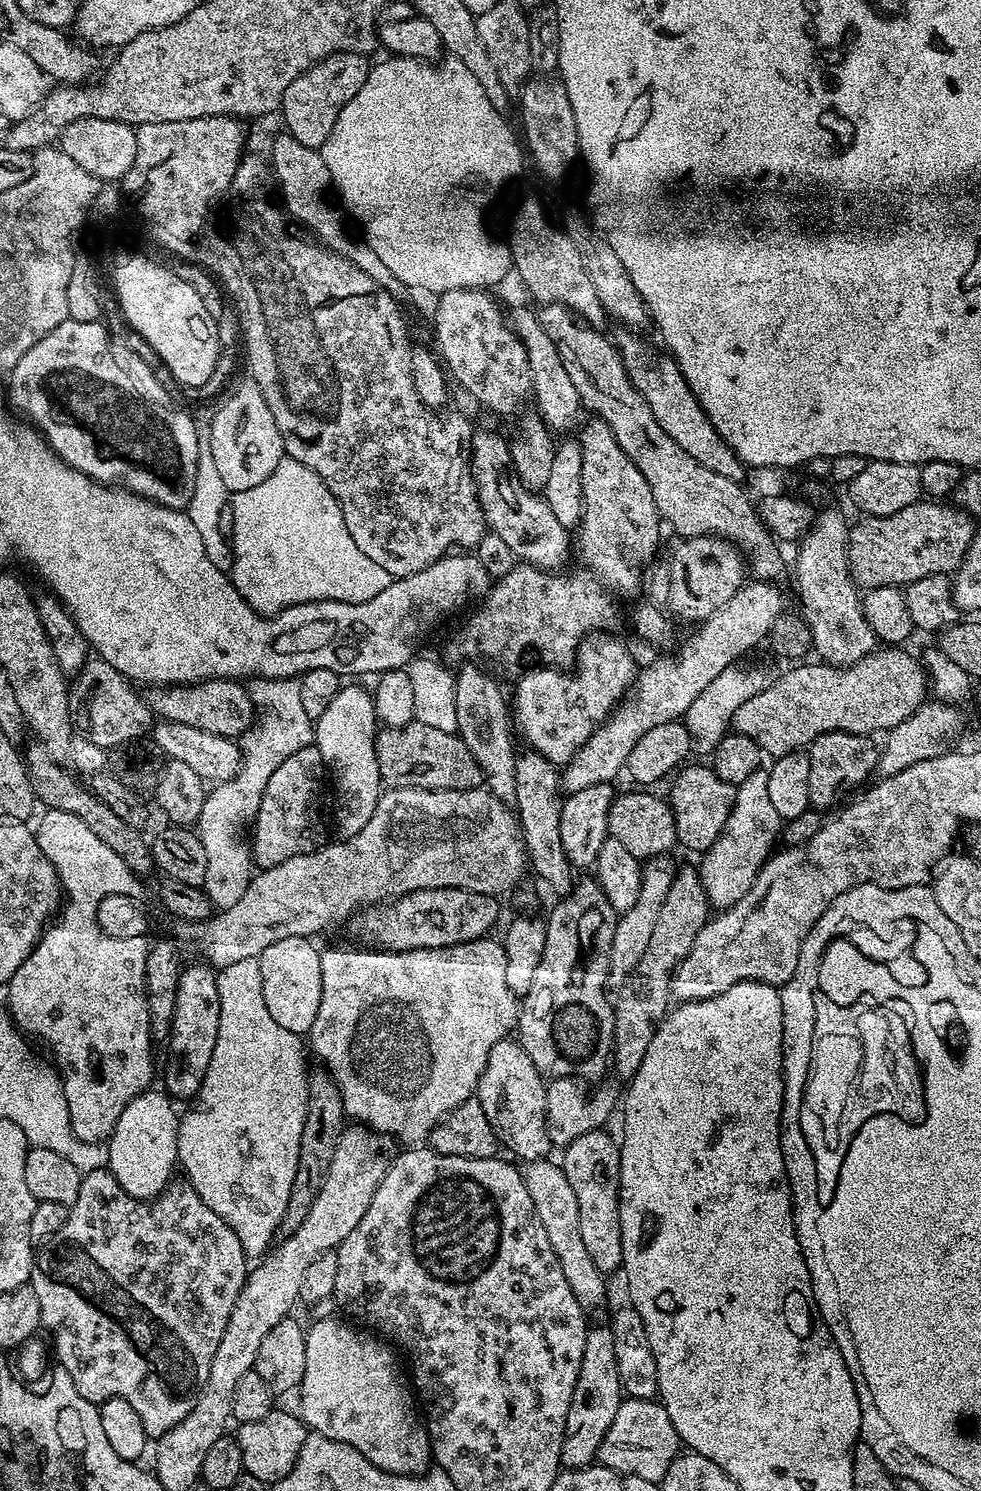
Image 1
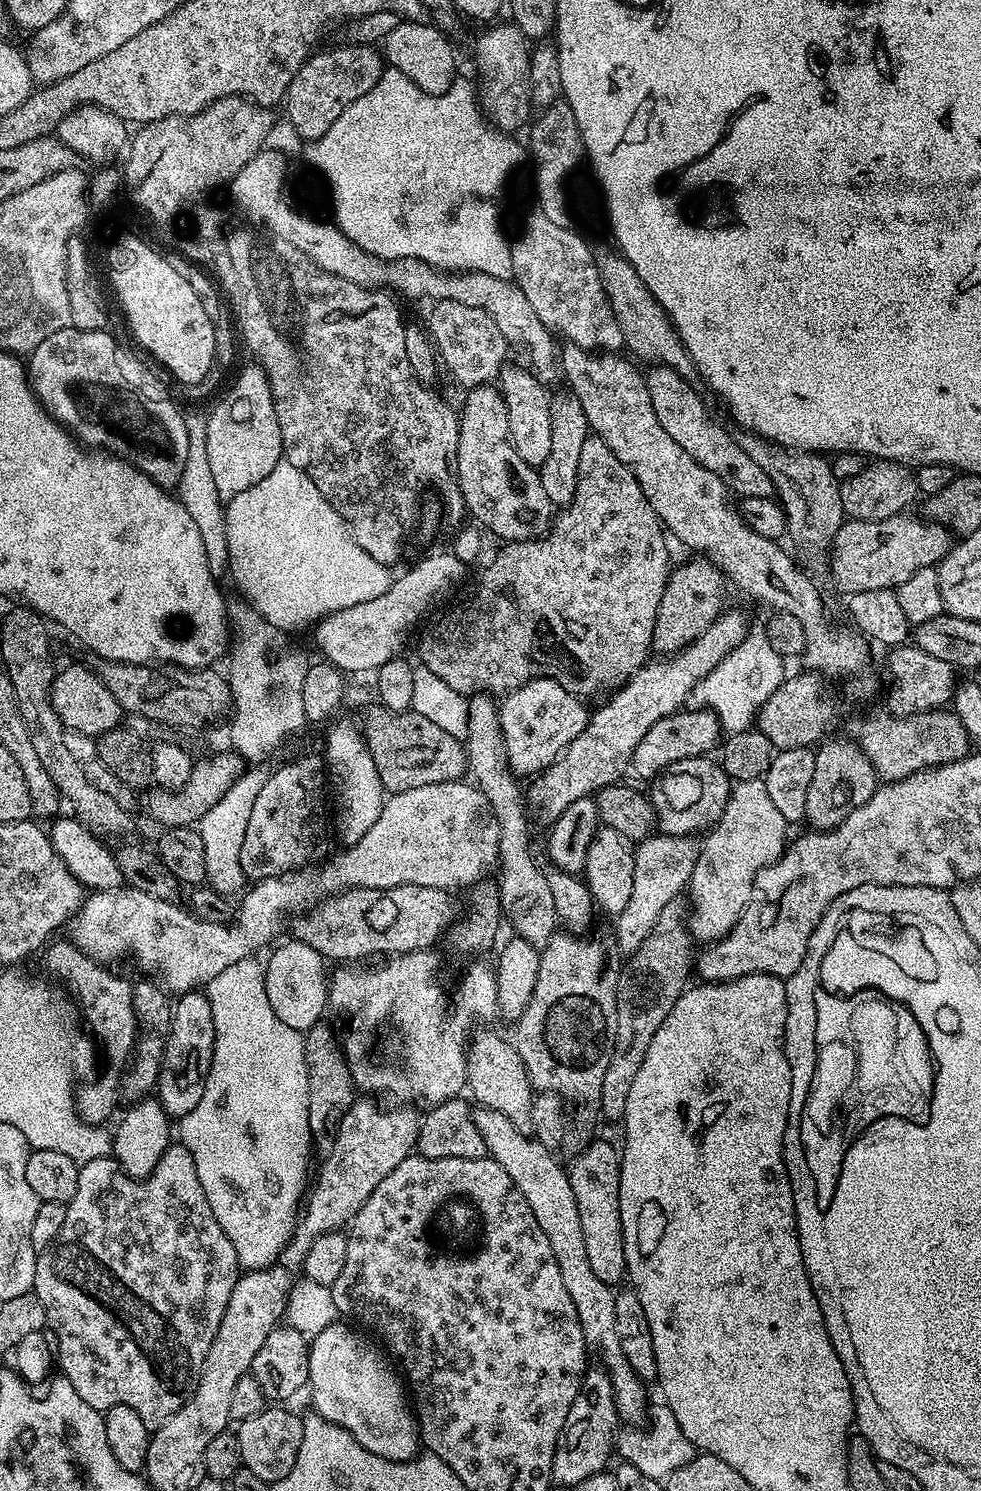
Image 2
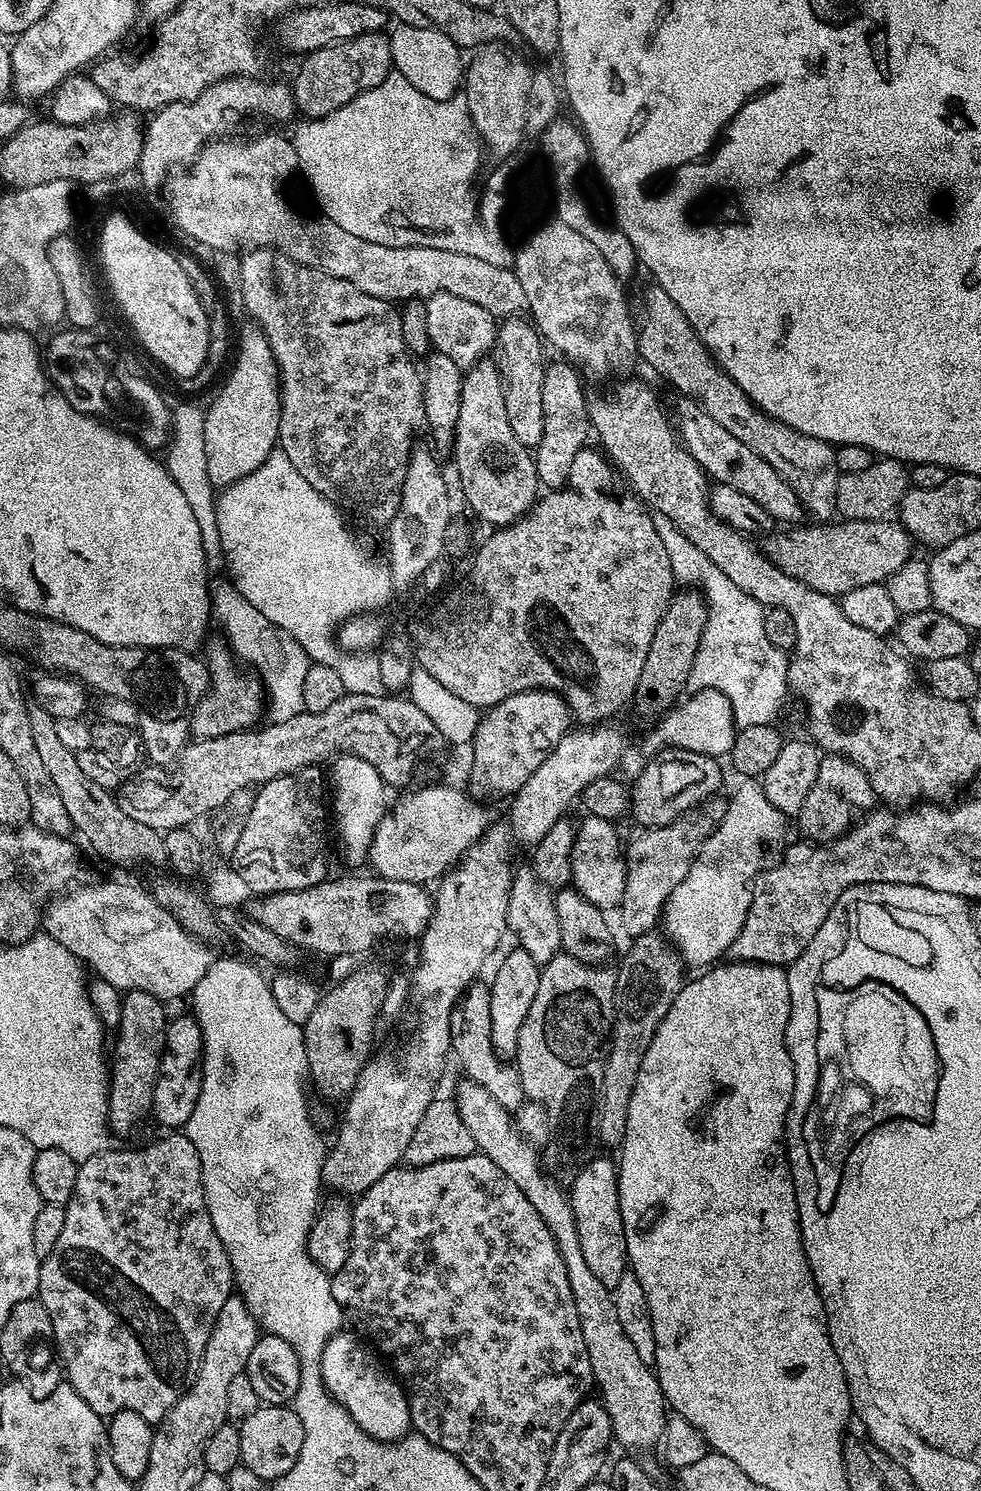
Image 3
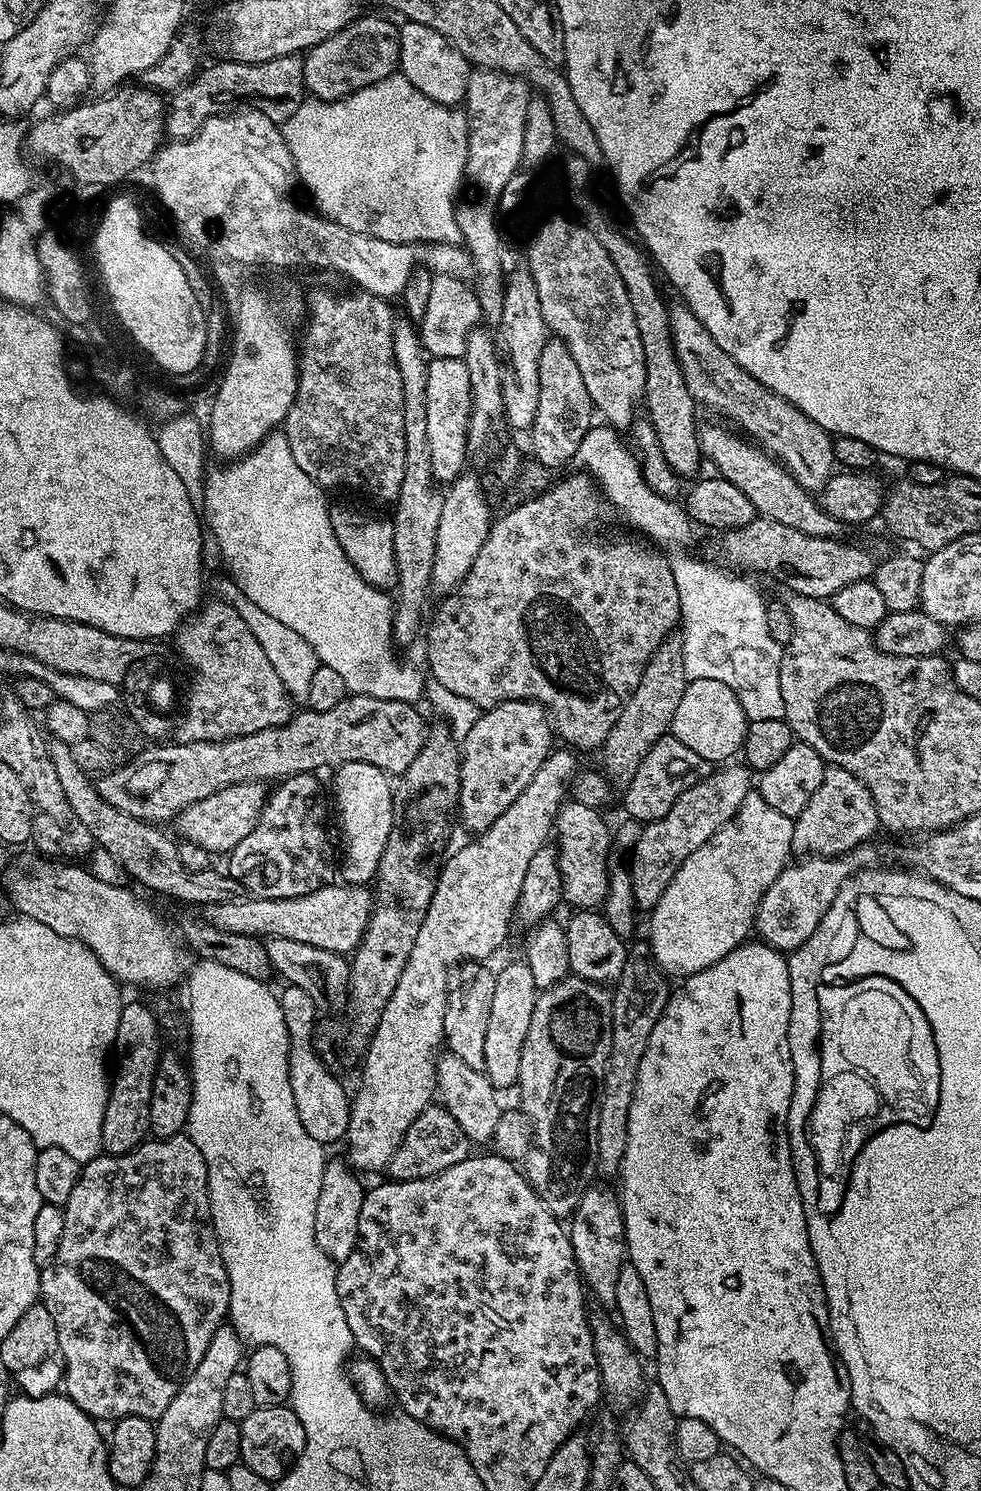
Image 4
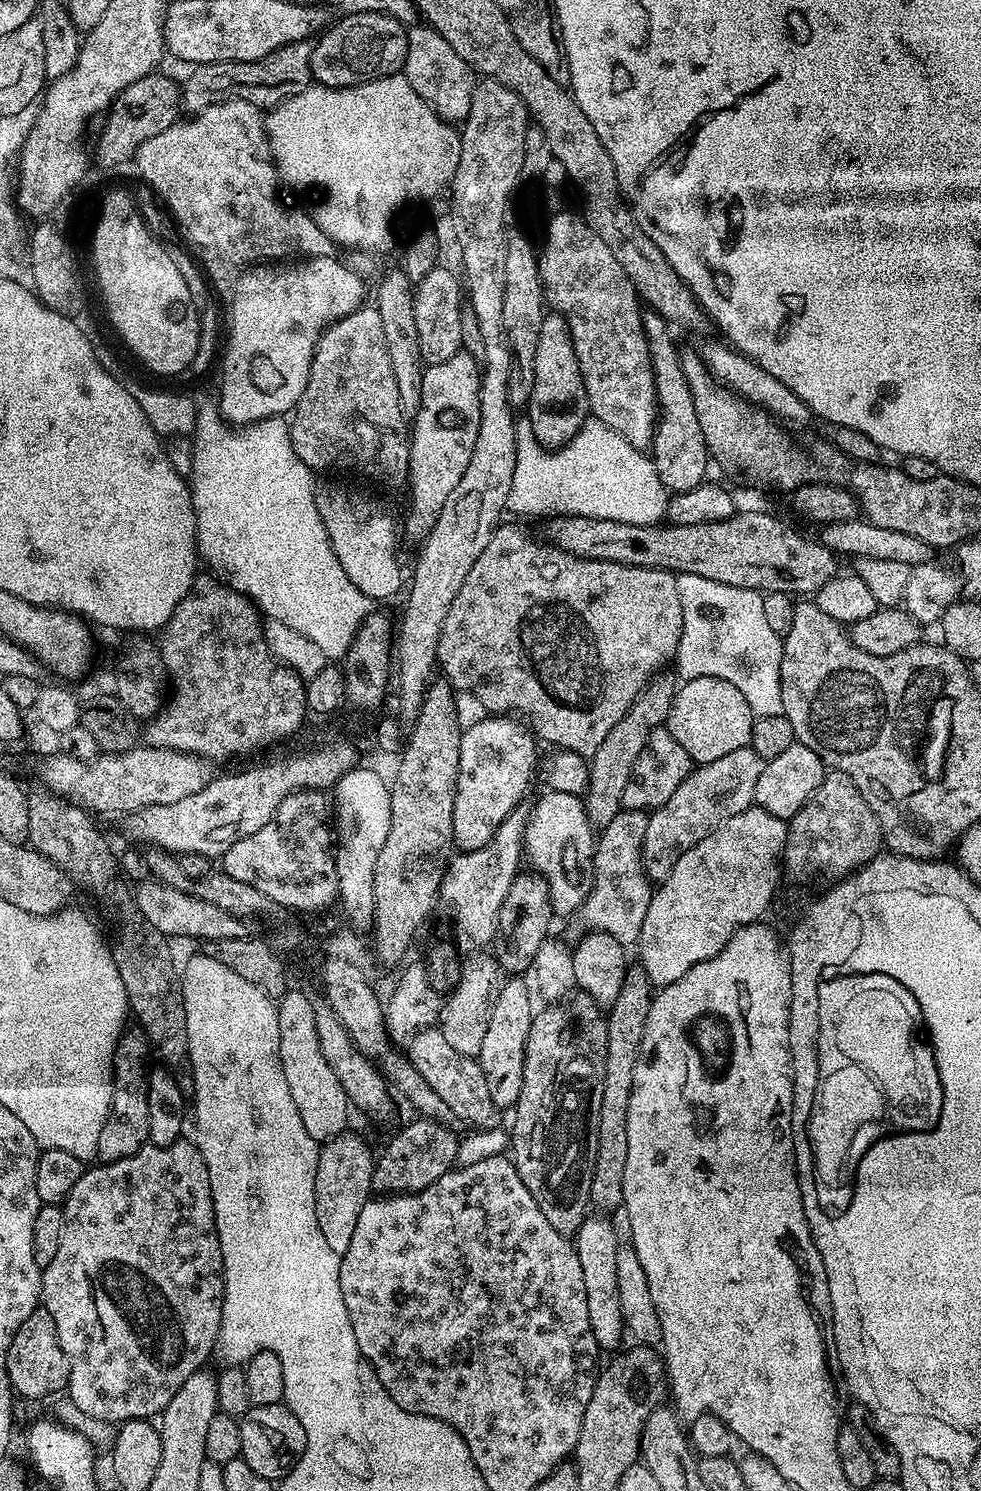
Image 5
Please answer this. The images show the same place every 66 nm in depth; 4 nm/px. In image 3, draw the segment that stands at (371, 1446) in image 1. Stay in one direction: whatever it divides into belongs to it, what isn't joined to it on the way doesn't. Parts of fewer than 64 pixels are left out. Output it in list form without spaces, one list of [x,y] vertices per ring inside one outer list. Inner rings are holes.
[[[341,1330],[330,1337],[320,1355],[320,1373],[326,1390],[336,1403],[345,1408],[350,1418],[354,1418],[354,1422],[366,1430],[366,1434],[375,1440],[399,1442],[409,1435],[412,1428],[404,1386],[385,1365],[384,1369],[379,1364],[381,1361],[377,1353],[365,1347],[359,1335],[347,1331]]]

